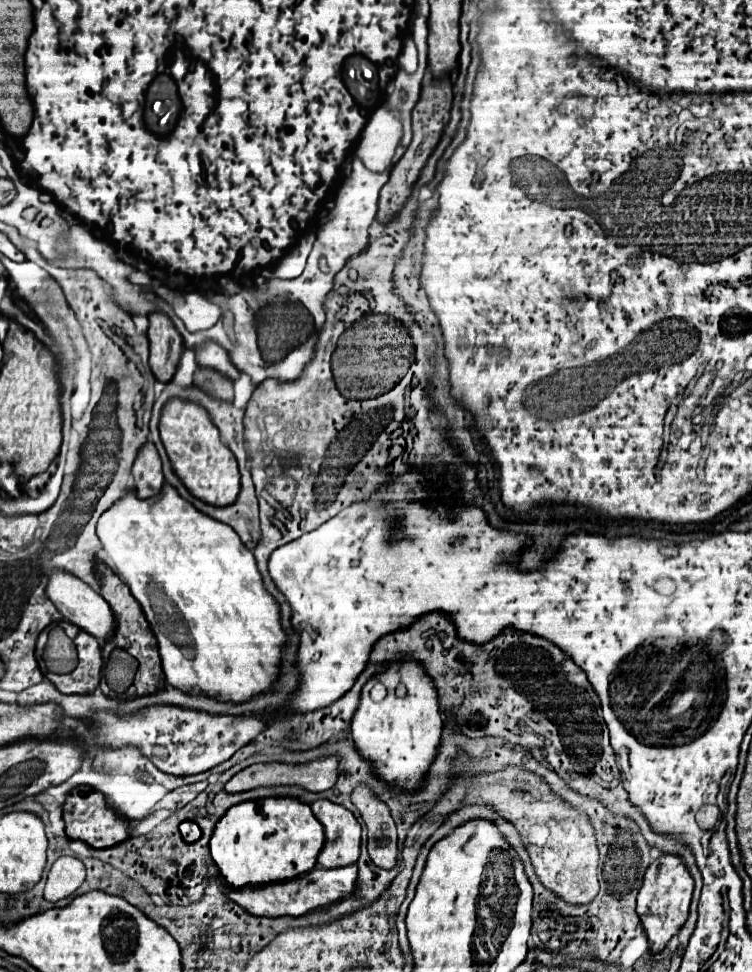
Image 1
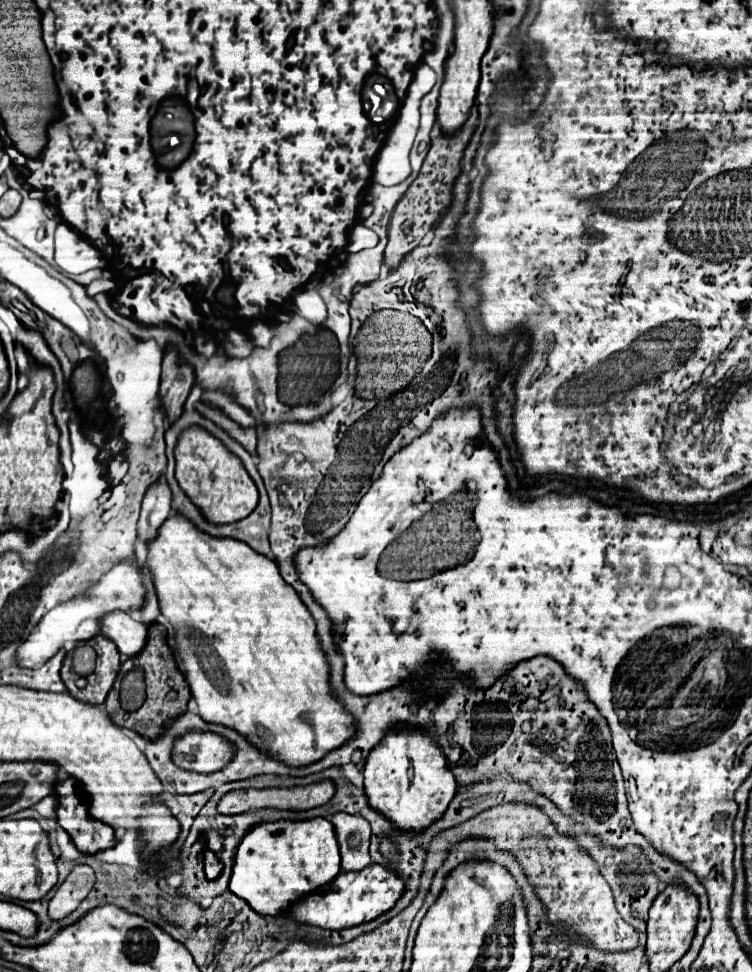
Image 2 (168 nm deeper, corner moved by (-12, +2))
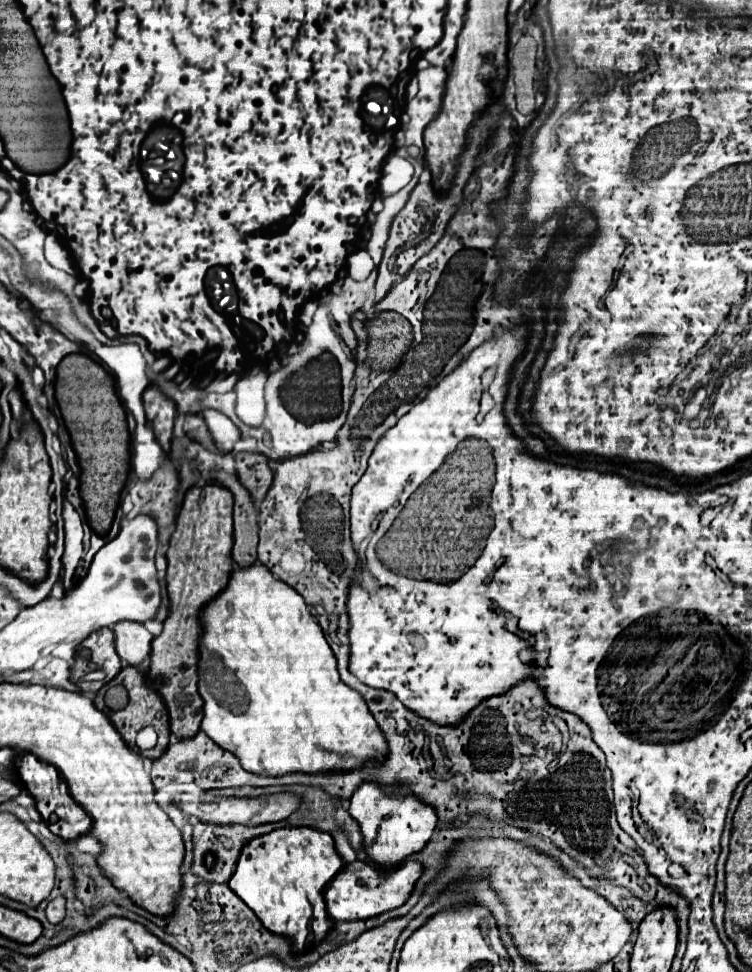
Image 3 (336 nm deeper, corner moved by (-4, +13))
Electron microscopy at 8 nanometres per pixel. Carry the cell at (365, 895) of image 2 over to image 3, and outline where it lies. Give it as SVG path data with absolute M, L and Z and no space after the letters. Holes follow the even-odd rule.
M353 861L347 863L327 885L325 903L327 913L333 921L353 921L353 919L369 919L389 909L403 905L421 875L421 863L405 861L395 869L379 869L375 863L369 861Z

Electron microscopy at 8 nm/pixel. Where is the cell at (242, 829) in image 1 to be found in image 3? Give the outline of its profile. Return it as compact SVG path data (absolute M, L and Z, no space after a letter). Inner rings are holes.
M281 827L271 833L253 837L243 845L237 861L237 869L229 879L229 887L237 897L241 897L253 909L253 913L261 919L261 923L269 931L289 937L295 945L293 949L305 951L315 947L333 925L325 911L325 901L321 893L341 867L343 867L343 859L335 853L333 837L329 833L311 827Z

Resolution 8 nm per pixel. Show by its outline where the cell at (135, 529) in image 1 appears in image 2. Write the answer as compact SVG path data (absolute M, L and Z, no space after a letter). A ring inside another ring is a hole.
M177 512L171 514L171 518L167 518L167 524L163 524L163 528L159 528L159 536L147 546L147 568L153 576L155 588L157 588L157 596L159 596L159 606L161 606L161 614L169 620L169 640L171 640L171 648L185 672L185 678L189 682L191 694L199 706L199 716L209 722L209 724L221 724L227 726L235 732L239 732L251 746L255 746L259 752L287 764L293 768L299 766L309 766L313 762L323 760L331 750L341 748L345 742L349 742L355 736L355 718L343 708L343 704L339 700L335 700L331 682L329 682L329 662L325 658L325 652L321 650L319 638L317 638L317 630L315 630L315 620L311 618L307 606L301 602L299 594L281 578L277 564L267 558L267 556L259 556L257 552L251 552L251 548L247 548L247 544L239 544L239 540L227 540L227 538L211 538L205 536L203 532L191 528L189 520L183 520L183 516L179 516Z

